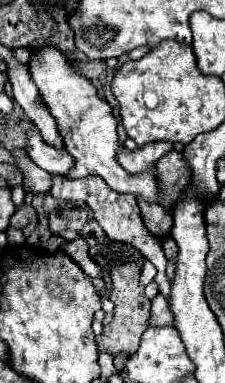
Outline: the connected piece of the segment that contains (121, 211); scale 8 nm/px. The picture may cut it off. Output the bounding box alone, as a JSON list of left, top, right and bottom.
[51,177,170,299]

